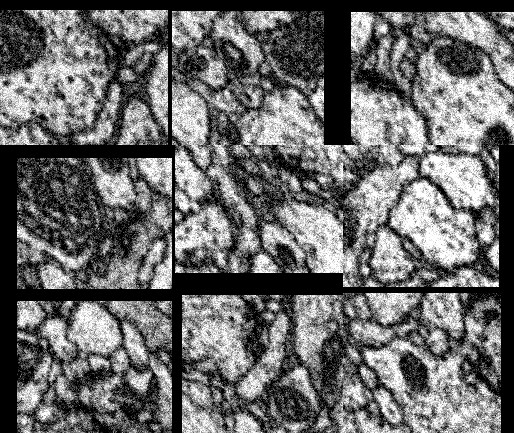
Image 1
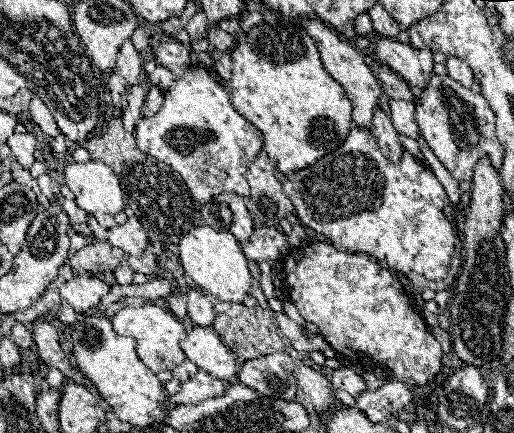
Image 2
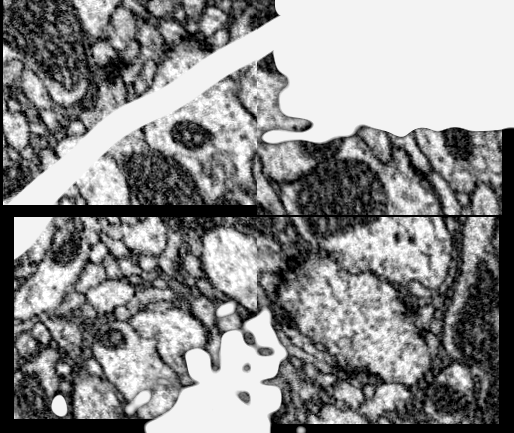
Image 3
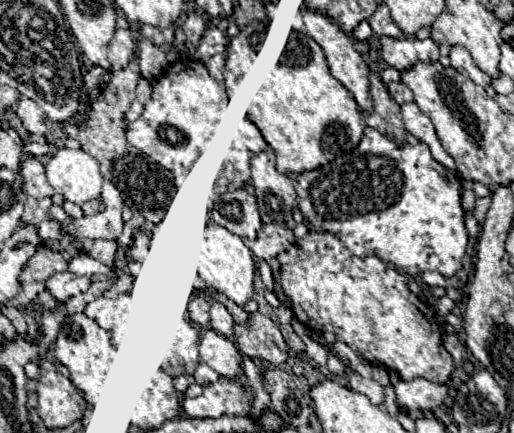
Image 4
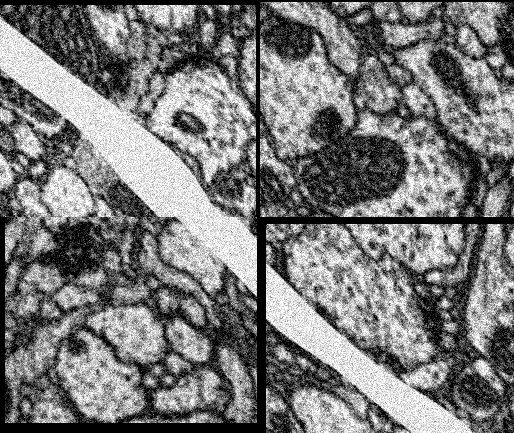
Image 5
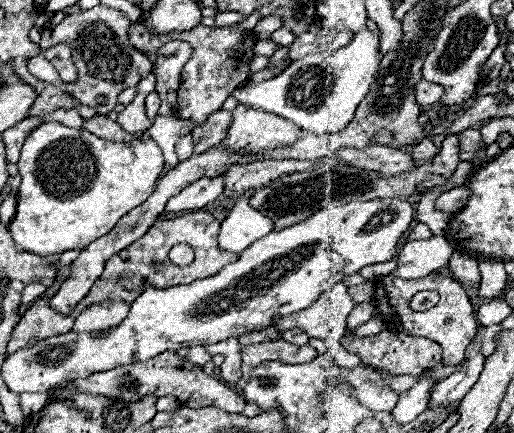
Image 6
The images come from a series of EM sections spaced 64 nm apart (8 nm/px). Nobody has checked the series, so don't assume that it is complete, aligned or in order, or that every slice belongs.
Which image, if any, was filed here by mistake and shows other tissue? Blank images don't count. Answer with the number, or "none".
6

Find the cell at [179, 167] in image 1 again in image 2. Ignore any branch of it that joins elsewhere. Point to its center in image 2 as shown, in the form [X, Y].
[202, 346]

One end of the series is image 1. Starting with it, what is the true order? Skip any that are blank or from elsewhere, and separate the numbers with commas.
1, 5, 4, 3, 2

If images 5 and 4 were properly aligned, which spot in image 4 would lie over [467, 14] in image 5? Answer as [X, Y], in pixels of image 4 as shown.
[459, 30]

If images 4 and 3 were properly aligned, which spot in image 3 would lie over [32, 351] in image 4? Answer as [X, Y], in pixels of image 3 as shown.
[65, 352]

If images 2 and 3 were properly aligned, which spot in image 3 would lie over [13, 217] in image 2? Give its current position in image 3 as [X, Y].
[8, 192]

